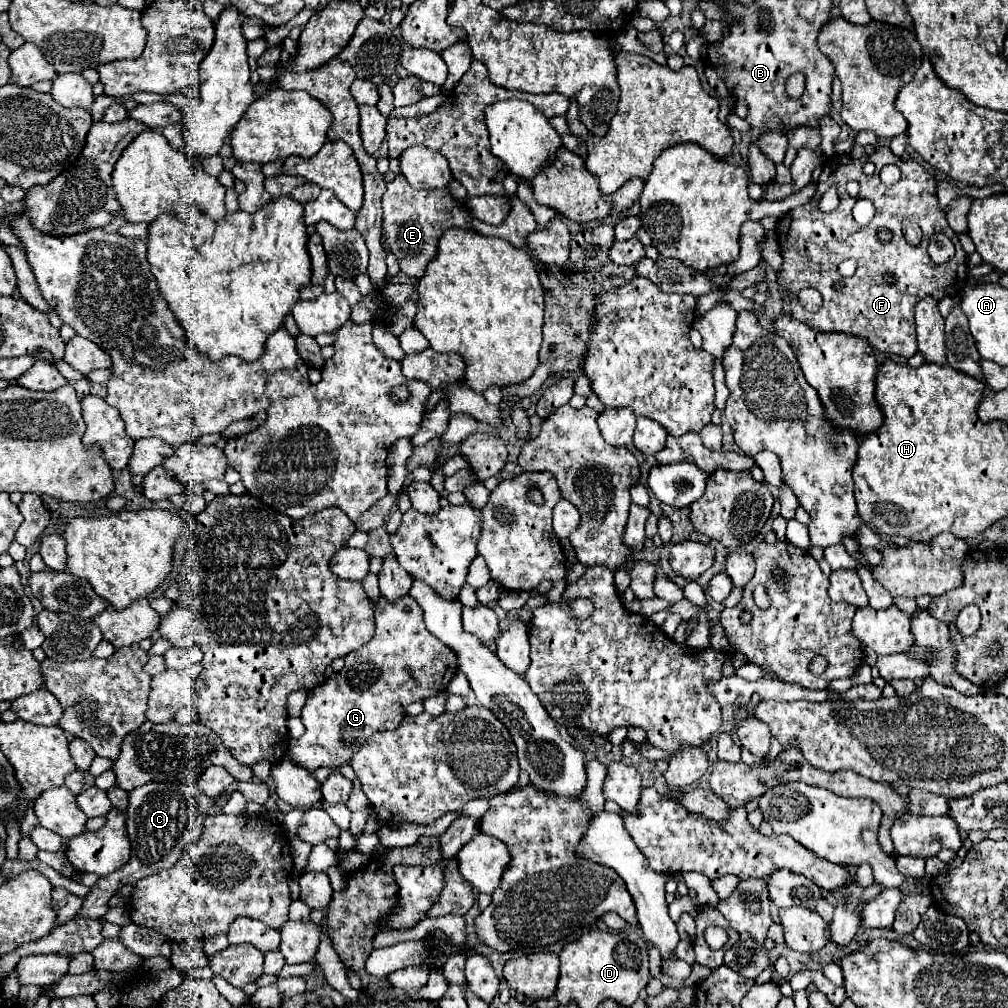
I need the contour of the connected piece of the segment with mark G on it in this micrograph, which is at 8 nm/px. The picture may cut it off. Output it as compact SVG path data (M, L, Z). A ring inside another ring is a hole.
M406 595L396 603L388 603L382 597L374 609L374 637L364 647L346 655L342 671L308 689L308 699L302 709L306 733L290 743L292 759L308 771L348 763L376 731L396 729L410 703L446 691L458 671L456 655L426 629L422 609L414 599Z

